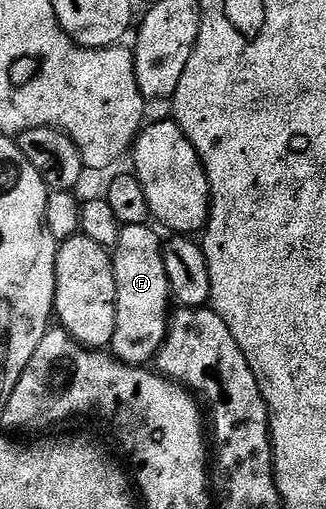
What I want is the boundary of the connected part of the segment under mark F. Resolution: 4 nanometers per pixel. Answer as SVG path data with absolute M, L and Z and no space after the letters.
M148 224L126 225L122 228L116 247L111 251L115 287L117 288L117 314L115 315L115 335L111 346L112 356L125 365L148 366L156 358L161 344L169 330L171 316L171 294L167 283L167 267L163 267L162 238L157 238L158 230L149 229Z

